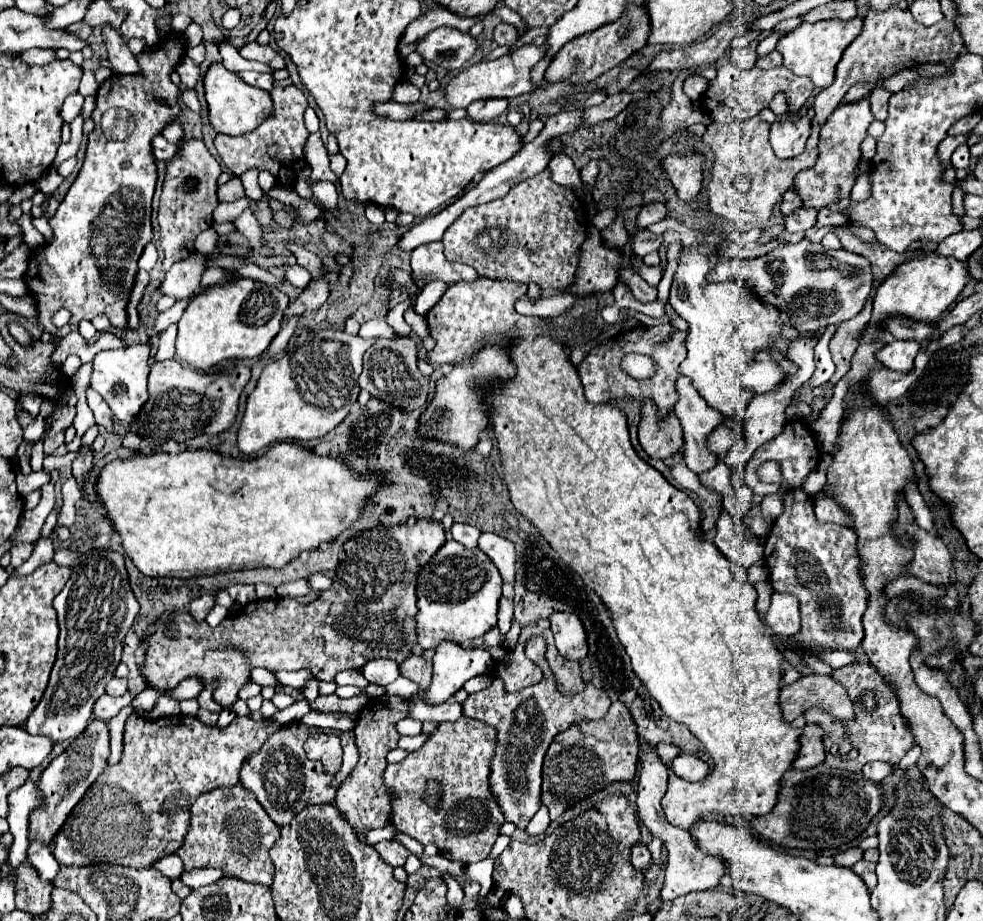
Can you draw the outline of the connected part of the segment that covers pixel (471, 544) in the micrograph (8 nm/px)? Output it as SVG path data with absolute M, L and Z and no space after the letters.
M453 523L451 527L451 537L455 541L459 541L463 547L467 549L475 549L477 547L477 539L479 539L481 531L473 525L463 525L463 523Z

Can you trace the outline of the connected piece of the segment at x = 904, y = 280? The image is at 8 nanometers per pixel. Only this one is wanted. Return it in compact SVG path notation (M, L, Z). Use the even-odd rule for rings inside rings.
M929 253L921 259L911 259L909 263L899 265L877 289L873 299L873 313L869 325L881 329L887 317L899 315L913 321L939 319L939 315L957 299L961 289L967 283L967 265L963 261Z

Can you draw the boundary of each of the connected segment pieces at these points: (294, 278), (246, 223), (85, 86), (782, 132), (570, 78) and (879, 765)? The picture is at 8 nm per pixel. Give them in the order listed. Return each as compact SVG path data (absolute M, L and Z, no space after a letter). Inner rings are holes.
M293 265L293 267L287 267L287 281L295 287L307 287L311 283L311 275L301 265Z
M245 209L233 223L235 223L237 231L243 233L245 239L247 239L261 255L271 255L271 251L261 243L261 229L259 229L259 223L257 223L257 219L253 217L253 211L251 211L251 209Z
M85 71L85 73L83 73L83 79L81 79L81 85L79 85L79 93L81 93L83 97L95 95L95 93L97 93L97 87L99 87L99 83L95 81L93 71Z
M801 117L797 121L777 121L771 127L771 147L777 157L789 159L805 149L811 131L811 121Z
M631 5L617 21L605 25L603 29L595 29L593 33L577 37L577 41L571 41L565 45L549 69L545 71L545 81L549 83L563 83L563 85L587 85L595 81L605 71L617 67L621 61L625 61L631 53L639 51L645 45L645 37L649 37L649 17L645 17L645 7Z
M877 761L877 763L869 763L869 765L865 765L863 767L863 775L869 779L869 781L873 781L873 783L877 783L877 781L881 781L883 777L887 777L889 773L891 773L891 765L889 763L883 763L883 761Z

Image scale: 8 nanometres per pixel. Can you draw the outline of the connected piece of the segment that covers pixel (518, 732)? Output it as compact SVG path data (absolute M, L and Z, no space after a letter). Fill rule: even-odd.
M531 637L525 646L526 656L539 665L543 673L543 679L537 685L509 693L505 691L503 679L493 679L487 689L469 695L469 699L463 703L463 715L493 725L499 731L497 753L491 765L491 785L493 795L505 813L505 821L513 821L517 827L527 827L541 805L541 765L553 737L569 729L573 723L603 719L611 707L607 693L593 687L591 683L587 683L585 691L575 697L561 695L555 687L553 673L545 658L546 649L543 637Z

